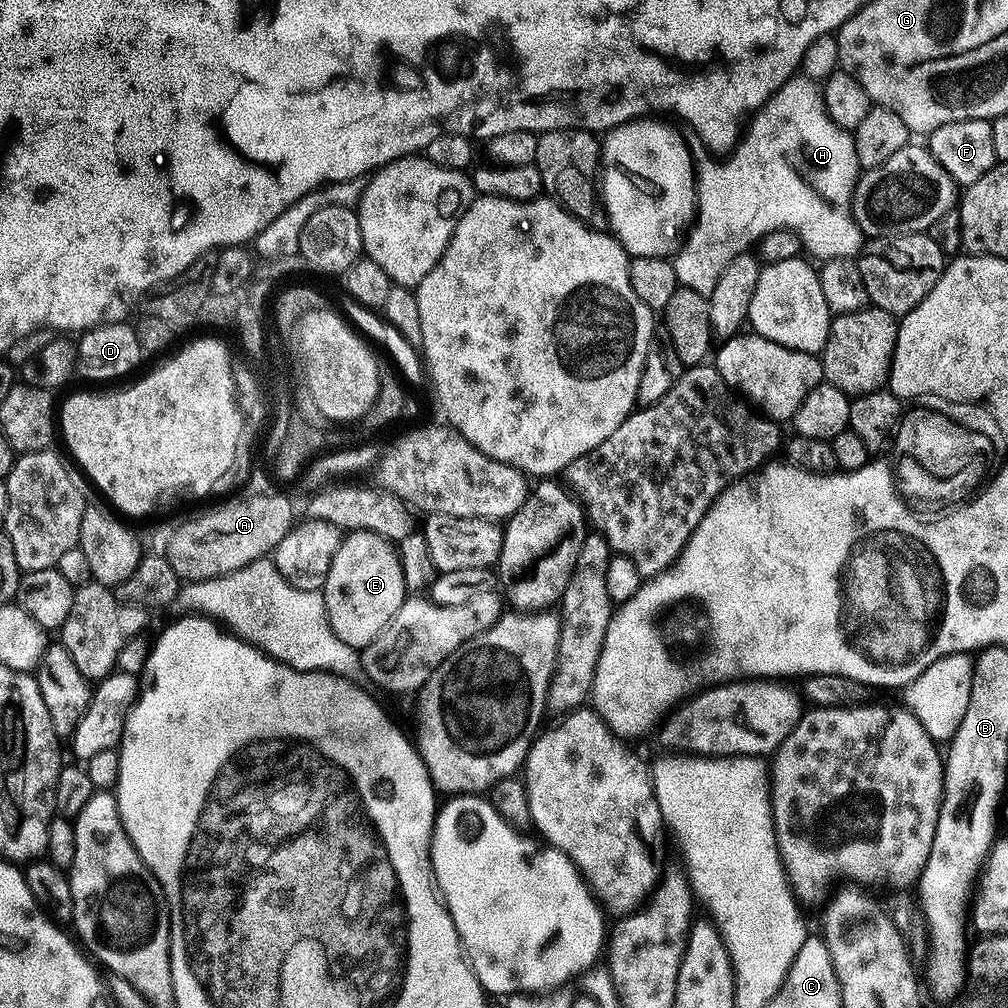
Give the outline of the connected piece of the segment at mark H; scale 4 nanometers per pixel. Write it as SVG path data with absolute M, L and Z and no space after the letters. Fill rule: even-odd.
M797 74L792 79L787 80L774 95L751 117L752 125L747 125L746 131L739 137L738 143L731 149L728 159L728 168L712 168L715 159L704 158L700 164L697 163L694 168L694 181L696 184L696 211L694 213L694 223L691 225L690 231L687 233L686 239L681 243L678 251L674 256L676 265L676 278L681 288L689 288L698 294L709 297L714 290L714 286L718 286L718 278L722 278L722 270L726 270L726 266L730 266L730 262L734 262L734 258L738 258L738 254L749 251L757 242L761 241L764 236L772 231L794 231L799 233L803 244L803 251L809 257L817 256L817 261L833 260L834 258L856 258L860 255L861 248L866 243L864 231L858 225L852 216L852 192L856 189L857 179L862 171L862 166L858 162L858 154L856 153L856 141L853 133L847 128L839 128L826 114L826 106L824 105L824 94L821 85L810 77ZM760 160L768 160L768 168L764 168L764 172L768 172L768 176L760 176ZM760 180L768 180L768 184L764 184L764 188L768 188L768 192L772 192L772 196L768 196L768 200L764 200L764 208L760 208Z

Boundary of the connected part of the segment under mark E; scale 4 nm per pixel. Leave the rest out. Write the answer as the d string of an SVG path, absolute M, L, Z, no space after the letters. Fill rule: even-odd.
M349 531L341 539L338 554L334 554L334 562L330 562L330 574L326 574L322 591L332 632L338 634L338 638L342 638L346 646L362 650L367 644L374 642L374 638L378 638L378 634L387 626L390 618L394 618L406 599L404 575L393 545L378 533Z

